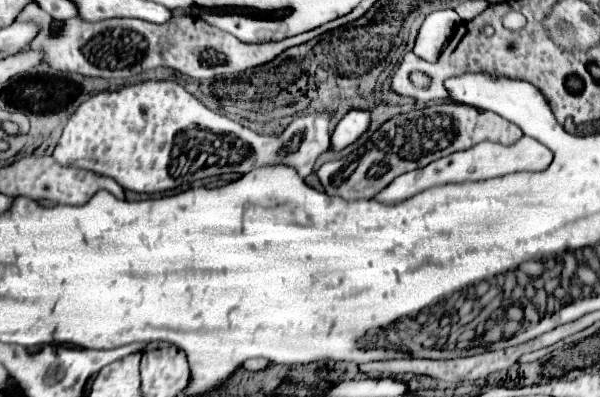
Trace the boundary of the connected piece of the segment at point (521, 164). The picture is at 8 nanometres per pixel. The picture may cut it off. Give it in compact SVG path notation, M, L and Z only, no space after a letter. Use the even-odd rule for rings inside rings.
M522 136L520 140L516 140L510 146L504 146L498 142L480 142L480 144L472 146L470 150L454 152L446 158L440 158L422 170L406 172L404 176L398 176L392 184L388 184L384 188L384 192L378 192L374 198L384 204L396 204L396 202L402 202L422 190L428 190L432 186L442 186L442 184L450 184L450 182L466 182L466 180L478 182L478 180L488 180L488 178L496 178L496 176L506 176L506 174L520 172L520 170L538 172L538 170L548 168L552 158L554 158L552 150L530 136Z

